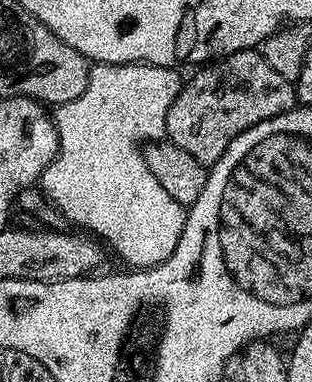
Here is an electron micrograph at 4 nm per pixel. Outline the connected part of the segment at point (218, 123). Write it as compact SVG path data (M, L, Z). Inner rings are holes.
M257 49L241 50L195 70L198 71L191 78L187 77L183 81L182 91L176 96L176 100L172 100L172 108L168 108L166 138L205 164L218 162L220 156L224 156L228 144L232 144L232 140L236 140L240 132L272 116L280 116L294 109L296 105L295 83L284 80L284 76L273 70L268 60L264 60L264 56Z

